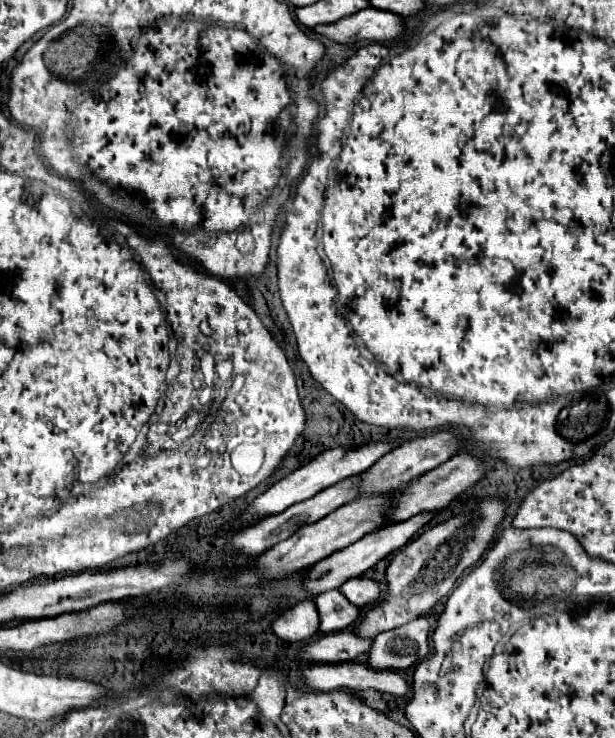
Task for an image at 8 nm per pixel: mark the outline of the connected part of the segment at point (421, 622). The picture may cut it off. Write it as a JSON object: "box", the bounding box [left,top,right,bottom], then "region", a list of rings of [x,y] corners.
{"box":[369,616,429,670],"region":[[[419,616],[399,628],[377,634],[369,654],[369,666],[379,670],[405,670],[429,654],[429,622],[425,616]]]}

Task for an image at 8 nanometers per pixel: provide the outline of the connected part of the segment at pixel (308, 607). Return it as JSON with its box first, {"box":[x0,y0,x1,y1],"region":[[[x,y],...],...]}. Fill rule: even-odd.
{"box":[273,600,319,642],"region":[[[303,600],[289,610],[285,610],[275,622],[273,632],[287,642],[299,642],[315,636],[319,632],[319,612],[313,600]]]}

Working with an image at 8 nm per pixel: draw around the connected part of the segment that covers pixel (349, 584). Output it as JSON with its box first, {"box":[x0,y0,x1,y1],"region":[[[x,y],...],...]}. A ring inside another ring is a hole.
{"box":[339,576,381,608],"region":[[[365,576],[347,580],[339,590],[347,596],[347,600],[351,600],[355,606],[361,606],[361,608],[375,604],[381,596],[381,584],[373,578],[365,578]]]}

